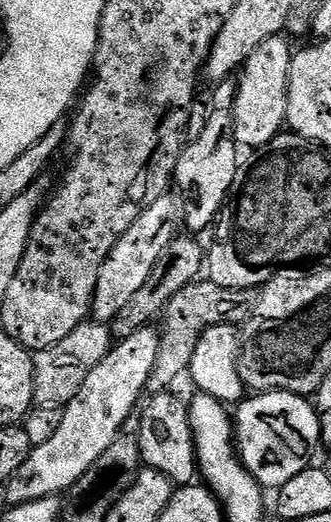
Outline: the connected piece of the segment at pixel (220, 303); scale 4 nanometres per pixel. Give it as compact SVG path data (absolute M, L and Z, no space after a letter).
M209 281L187 283L172 297L161 316L160 353L156 353L156 369L152 369L152 377L146 386L150 395L161 395L173 381L174 375L187 370L192 353L206 332L207 327L221 323L241 325L250 320L250 314L258 303L259 292L254 289L224 289Z

